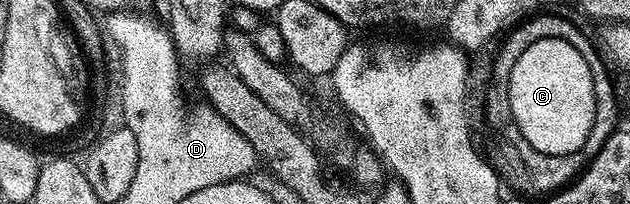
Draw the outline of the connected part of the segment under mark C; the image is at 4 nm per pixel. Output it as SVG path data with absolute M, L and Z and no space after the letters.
M544 38L532 42L532 46L528 46L520 58L516 58L516 66L512 66L510 75L512 114L516 118L516 126L520 126L520 134L524 134L530 145L540 150L543 156L563 156L581 150L592 130L596 114L592 82L593 72L588 70L588 62L584 62L576 46L560 42L560 38Z

